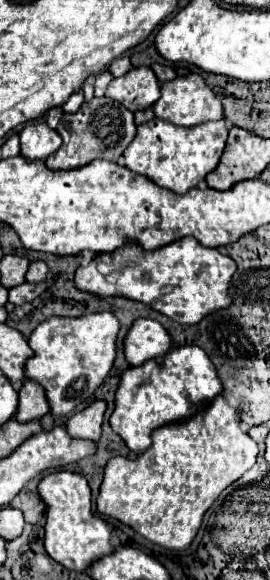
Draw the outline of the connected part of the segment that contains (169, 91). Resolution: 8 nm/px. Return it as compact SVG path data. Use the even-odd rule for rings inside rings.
M196 73L184 75L184 77L176 77L172 81L166 81L160 85L160 93L162 97L152 105L152 111L156 113L156 117L170 121L174 125L182 125L182 127L194 127L198 123L204 121L216 121L224 117L224 109L222 103L218 101L218 97L212 93L210 87L206 87L204 79Z

